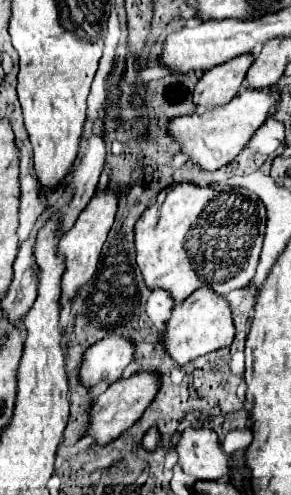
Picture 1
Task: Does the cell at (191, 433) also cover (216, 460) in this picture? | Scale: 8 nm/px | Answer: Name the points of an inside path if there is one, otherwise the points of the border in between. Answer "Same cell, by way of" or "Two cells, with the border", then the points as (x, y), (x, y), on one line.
Same cell, by way of (204, 446)

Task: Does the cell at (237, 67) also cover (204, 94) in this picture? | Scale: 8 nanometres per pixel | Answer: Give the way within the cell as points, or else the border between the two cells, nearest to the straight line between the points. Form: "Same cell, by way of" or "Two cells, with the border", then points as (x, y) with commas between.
Same cell, by way of (216, 78)

